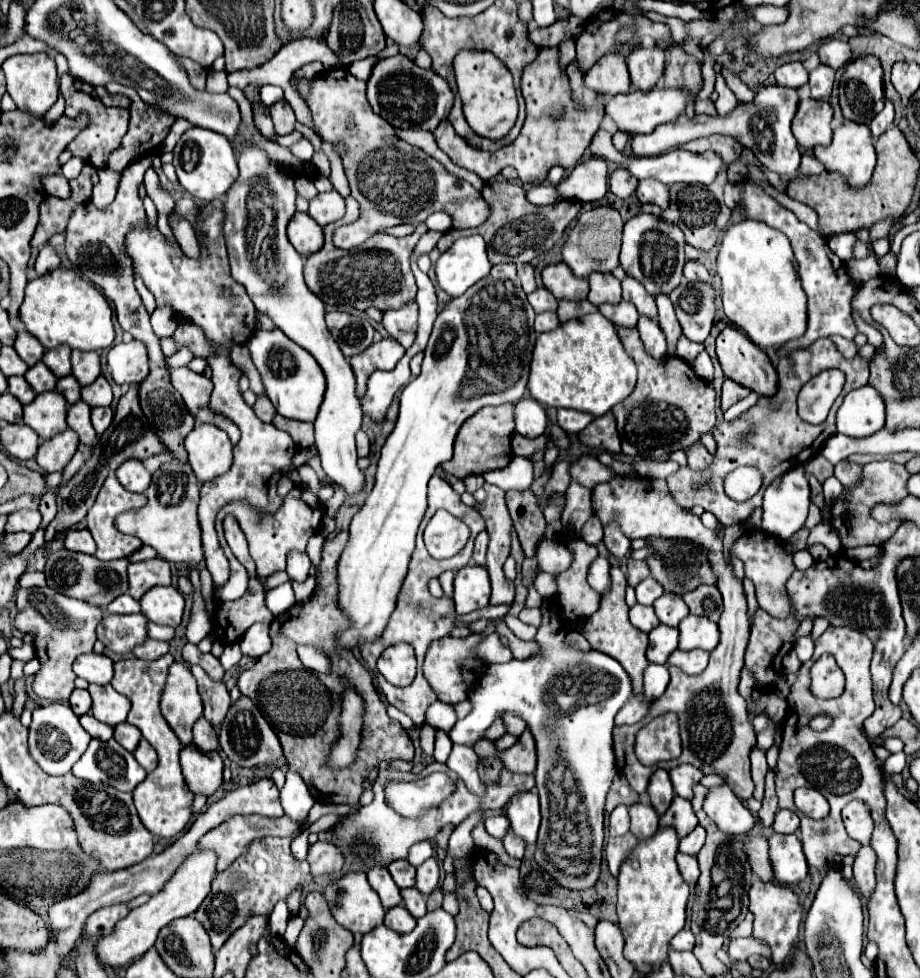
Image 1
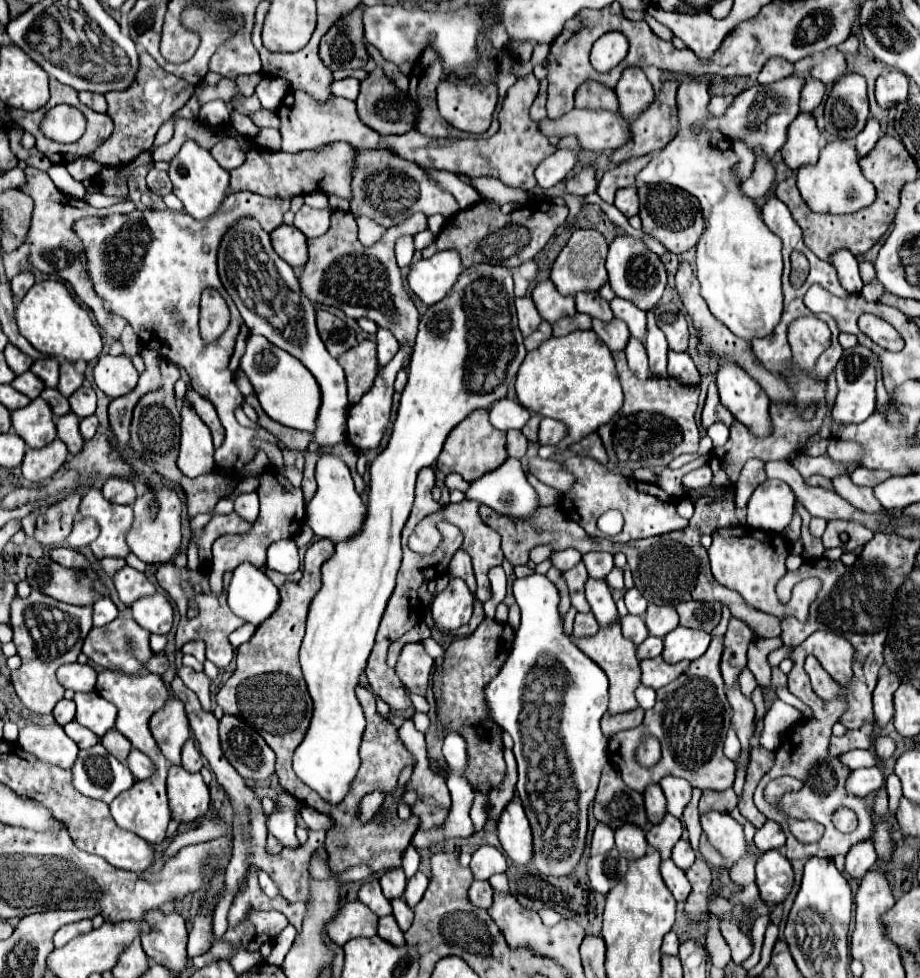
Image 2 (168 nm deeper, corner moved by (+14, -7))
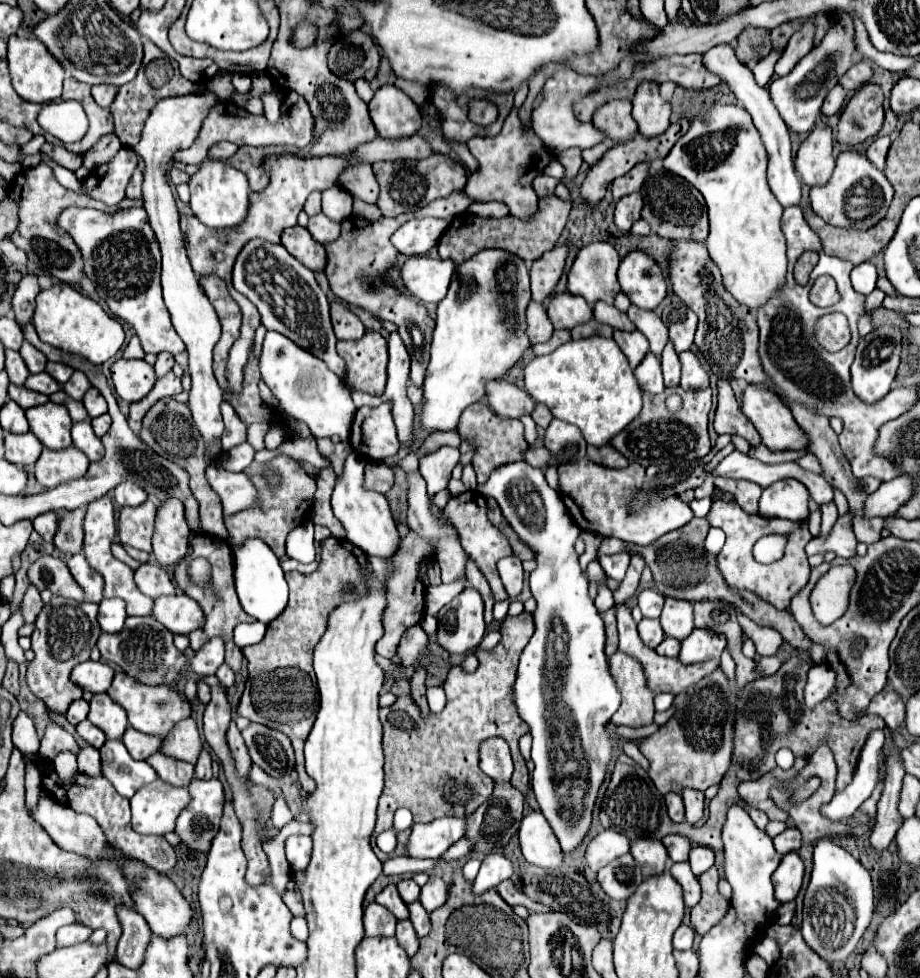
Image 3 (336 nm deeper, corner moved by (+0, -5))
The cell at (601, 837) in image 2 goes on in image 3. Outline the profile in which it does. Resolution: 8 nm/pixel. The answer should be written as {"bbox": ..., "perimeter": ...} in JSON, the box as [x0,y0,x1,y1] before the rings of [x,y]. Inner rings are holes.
{"bbox":[585,828,629,872],"perimeter":[[[609,828],[609,830],[603,830],[599,836],[595,836],[589,842],[585,858],[587,858],[589,868],[593,872],[597,872],[607,862],[619,858],[625,852],[629,852],[629,840],[623,834],[619,834],[619,832],[615,832],[615,830]]]}

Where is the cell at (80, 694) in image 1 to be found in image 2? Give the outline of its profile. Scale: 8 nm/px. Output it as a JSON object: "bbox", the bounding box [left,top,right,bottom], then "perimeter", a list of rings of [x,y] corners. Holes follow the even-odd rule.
{"bbox":[53,700,75,726],"perimeter":[[[61,700],[61,702],[57,702],[57,706],[53,710],[53,718],[61,726],[71,722],[75,718],[75,702],[73,700]]]}

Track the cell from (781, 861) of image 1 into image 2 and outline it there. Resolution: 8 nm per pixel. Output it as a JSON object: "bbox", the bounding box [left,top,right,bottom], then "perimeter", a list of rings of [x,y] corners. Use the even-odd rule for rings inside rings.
{"bbox":[755,850,793,906],"perimeter":[[[781,850],[765,852],[755,866],[755,884],[767,906],[781,904],[793,886],[793,868]]]}

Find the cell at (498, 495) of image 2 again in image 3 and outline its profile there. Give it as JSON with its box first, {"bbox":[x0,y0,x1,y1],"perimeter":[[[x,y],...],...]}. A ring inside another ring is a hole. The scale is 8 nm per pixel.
{"bbox":[477,462,621,854],"perimeter":[[[511,462],[507,466],[499,466],[491,472],[489,480],[477,488],[485,498],[495,498],[503,516],[513,526],[513,530],[535,550],[537,568],[531,572],[529,586],[531,594],[537,600],[535,618],[535,634],[525,646],[517,670],[517,680],[513,684],[513,700],[519,716],[529,726],[533,736],[531,760],[535,762],[533,772],[533,792],[539,802],[541,814],[551,824],[563,854],[571,854],[577,850],[587,836],[593,820],[593,806],[597,792],[607,776],[607,768],[613,756],[613,740],[607,732],[607,724],[611,716],[617,712],[621,704],[619,688],[609,672],[607,656],[603,652],[605,646],[605,630],[603,620],[587,594],[587,578],[581,574],[577,554],[573,550],[575,540],[581,534],[581,528],[571,520],[567,508],[557,490],[553,490],[543,472],[539,468],[529,466],[527,462]]]}

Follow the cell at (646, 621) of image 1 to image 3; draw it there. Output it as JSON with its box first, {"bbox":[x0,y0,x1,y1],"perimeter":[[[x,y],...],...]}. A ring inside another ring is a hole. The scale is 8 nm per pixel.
{"bbox":[639,618,665,648],"perimeter":[[[643,618],[639,622],[639,636],[649,648],[655,648],[665,640],[665,634],[663,634],[659,620],[651,620],[651,618]]]}

